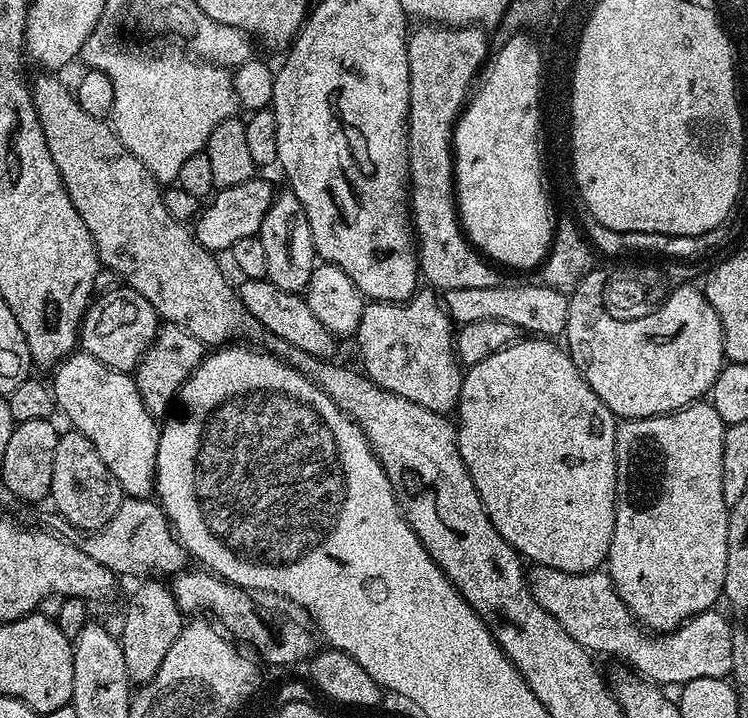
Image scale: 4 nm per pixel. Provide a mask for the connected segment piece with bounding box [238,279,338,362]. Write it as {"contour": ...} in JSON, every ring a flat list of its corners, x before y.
{"contour":[[268,279,244,280,241,285,238,288,238,295,242,306,246,306,246,310,250,310,252,317,264,327,267,335,276,336,280,340,284,340,289,348,297,348,325,362,331,361,335,357,332,355,336,352,337,335,318,322,301,293,282,290,278,286,274,286,274,282,270,282]]}

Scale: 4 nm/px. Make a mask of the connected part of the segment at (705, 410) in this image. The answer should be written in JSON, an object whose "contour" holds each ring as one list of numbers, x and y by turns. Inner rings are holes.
{"contour":[[697,402,680,408,677,412,667,412,665,416,651,416,641,420,624,420,616,430,616,521,614,538,606,561,606,571,612,577,616,593,626,602,632,615,653,633,672,632,681,624,688,623,698,614,709,611,717,599,721,599,726,578,726,534,728,533,728,513,730,505,722,498,722,438,725,425,718,418,711,402]]}

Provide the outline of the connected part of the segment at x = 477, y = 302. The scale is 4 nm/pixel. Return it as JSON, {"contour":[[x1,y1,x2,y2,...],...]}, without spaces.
{"contour":[[497,282,495,286,477,286,474,290,447,290,443,293,442,304,448,313,448,319,457,325,483,320,510,322,510,326,514,326,521,333,531,334,536,338,563,337,568,321,568,296,543,282]]}

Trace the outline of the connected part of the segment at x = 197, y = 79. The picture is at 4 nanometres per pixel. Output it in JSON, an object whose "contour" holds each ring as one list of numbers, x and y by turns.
{"contour":[[101,26,90,34,79,55,88,68,97,68,110,78,114,86,111,126,122,146,164,186,175,185,186,158,205,151,214,126,238,112,232,72,193,58,181,48,172,44,161,52,127,48,107,26]]}

